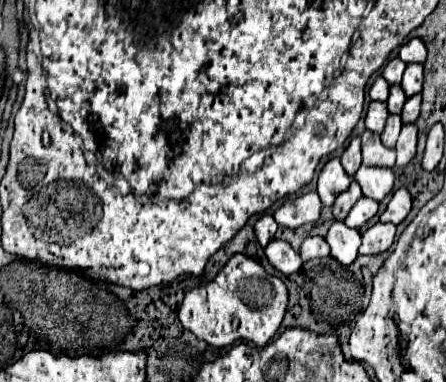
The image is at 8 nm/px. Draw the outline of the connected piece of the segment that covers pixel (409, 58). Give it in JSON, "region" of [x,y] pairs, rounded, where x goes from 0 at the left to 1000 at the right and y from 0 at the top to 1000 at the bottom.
{"region":[[[922,99],[913,115],[904,115],[899,126],[895,126],[895,152],[904,157],[904,162],[953,162],[953,152],[957,152],[957,120],[953,120],[953,110],[944,105],[944,99]]]}

